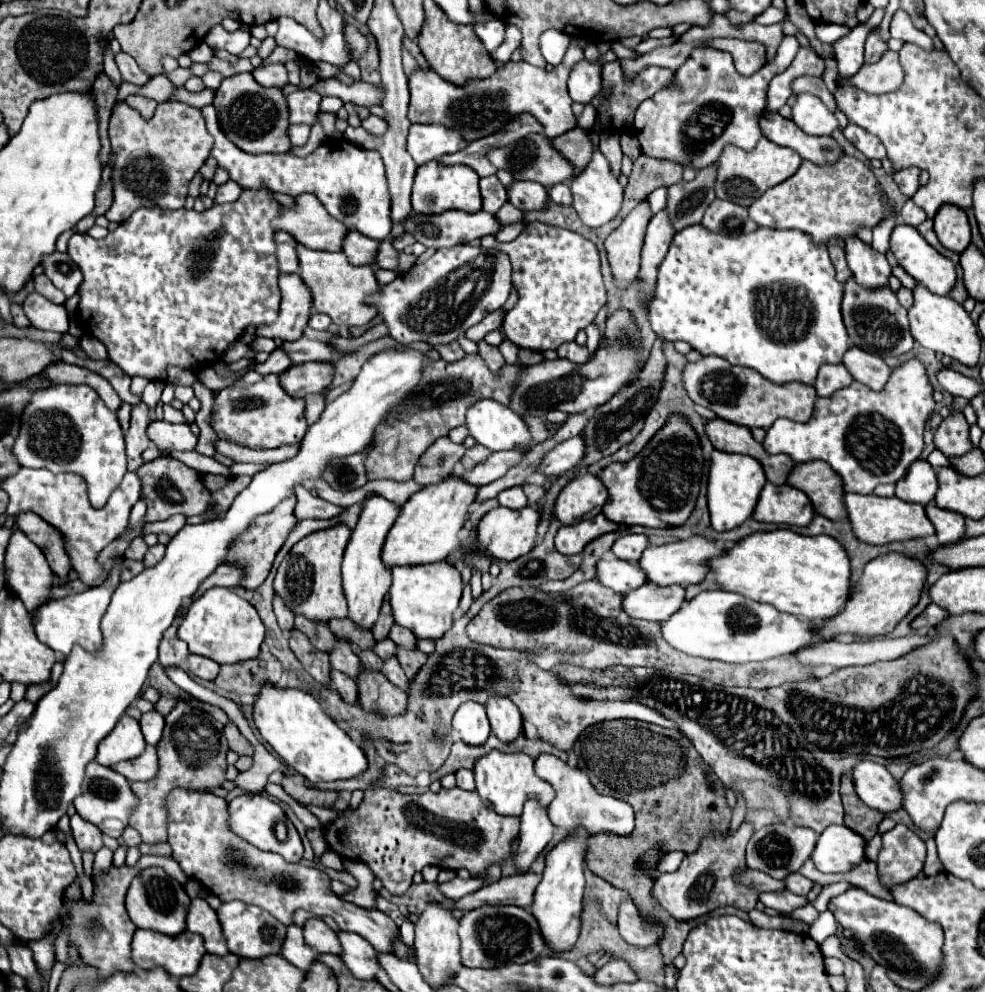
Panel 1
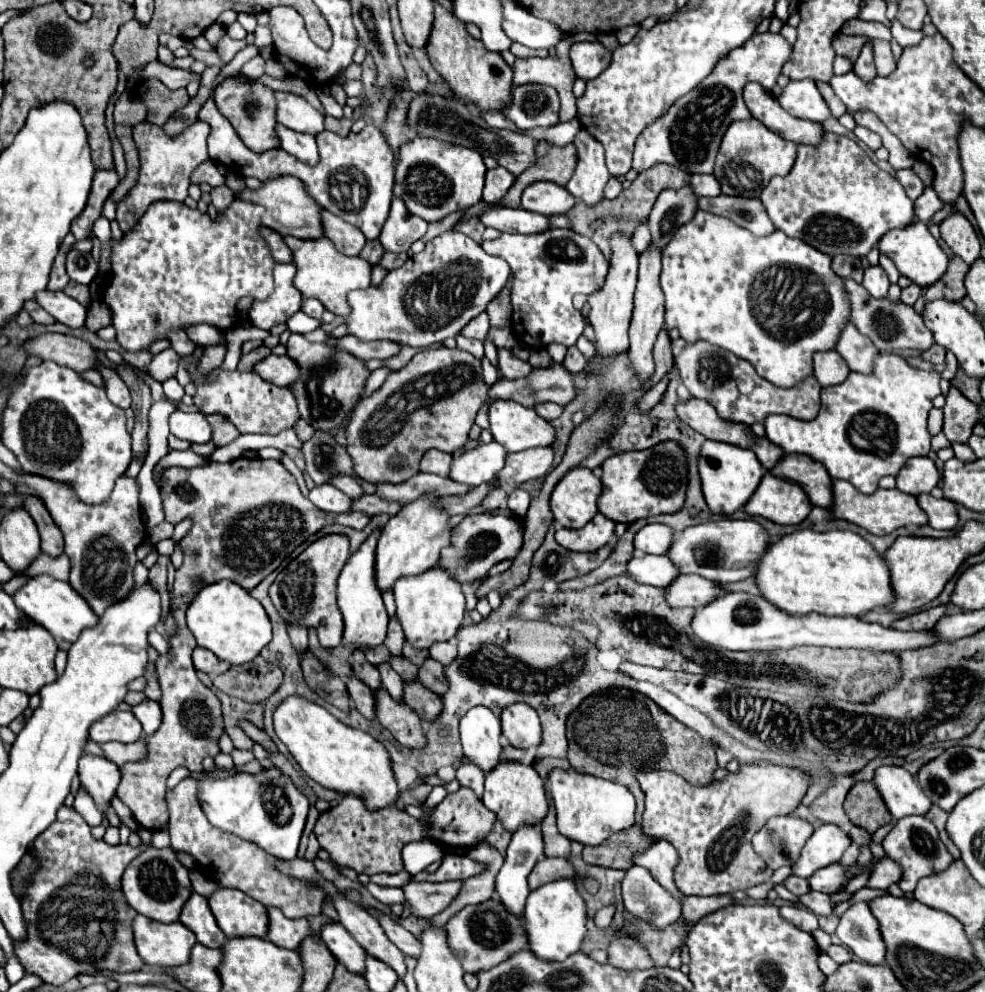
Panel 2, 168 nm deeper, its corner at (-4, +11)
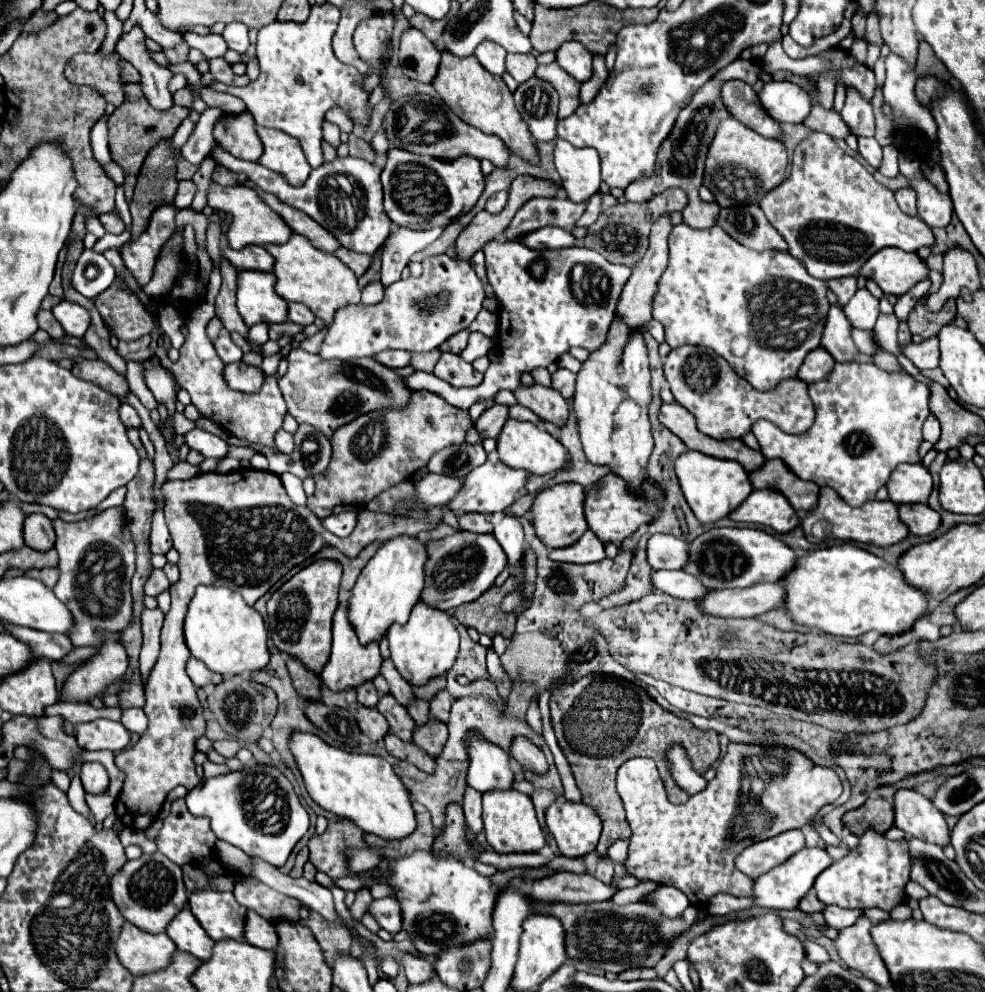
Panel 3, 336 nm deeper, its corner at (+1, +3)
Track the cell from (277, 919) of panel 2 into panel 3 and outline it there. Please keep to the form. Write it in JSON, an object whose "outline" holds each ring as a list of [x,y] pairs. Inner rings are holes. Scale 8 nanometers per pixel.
{"outline":[[[247,911],[245,915],[245,937],[243,939],[261,949],[275,949],[279,941],[273,923],[259,917],[255,911]]]}

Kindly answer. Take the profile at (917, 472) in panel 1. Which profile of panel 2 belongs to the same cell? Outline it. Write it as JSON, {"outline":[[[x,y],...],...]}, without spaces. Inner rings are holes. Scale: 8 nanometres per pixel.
{"outline":[[[912,457],[896,475],[896,487],[910,495],[930,493],[938,485],[940,473],[930,457]]]}

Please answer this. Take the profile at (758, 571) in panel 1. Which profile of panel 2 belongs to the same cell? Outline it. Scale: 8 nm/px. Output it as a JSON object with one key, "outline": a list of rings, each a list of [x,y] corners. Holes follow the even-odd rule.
{"outline":[[[798,529],[794,533],[782,535],[778,541],[768,543],[768,549],[762,553],[760,563],[754,573],[756,585],[760,593],[780,609],[788,613],[824,613],[824,615],[836,615],[836,617],[848,617],[858,615],[862,611],[874,609],[874,607],[888,607],[892,603],[892,587],[888,579],[888,567],[878,555],[870,543],[866,543],[860,535],[852,531],[810,531],[810,529]]]}

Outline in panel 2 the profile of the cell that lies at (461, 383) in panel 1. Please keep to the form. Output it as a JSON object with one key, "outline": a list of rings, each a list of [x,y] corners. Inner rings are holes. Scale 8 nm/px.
{"outline":[[[438,347],[416,353],[406,367],[392,371],[378,391],[356,405],[346,427],[356,473],[370,483],[402,483],[420,471],[420,459],[428,449],[456,453],[468,441],[468,431],[488,393],[482,363],[468,351]]]}

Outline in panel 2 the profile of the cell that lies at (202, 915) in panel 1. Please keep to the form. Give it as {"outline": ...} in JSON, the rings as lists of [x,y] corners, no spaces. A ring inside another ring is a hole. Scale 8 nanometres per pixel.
{"outline":[[[192,893],[190,899],[186,901],[180,921],[190,927],[196,933],[198,943],[206,945],[206,947],[222,947],[226,943],[226,935],[220,931],[210,907],[208,907],[208,899]]]}

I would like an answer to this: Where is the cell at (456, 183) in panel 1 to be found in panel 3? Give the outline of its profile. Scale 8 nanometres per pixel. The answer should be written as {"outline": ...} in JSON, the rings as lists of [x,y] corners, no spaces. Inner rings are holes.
{"outline":[[[391,149],[381,173],[385,211],[393,223],[409,229],[447,227],[459,215],[471,211],[483,193],[483,173],[475,157],[457,157],[455,161],[435,161],[435,157],[415,155],[403,149]]]}

